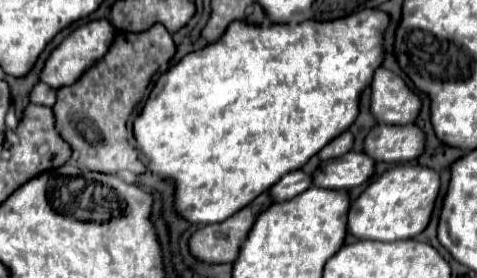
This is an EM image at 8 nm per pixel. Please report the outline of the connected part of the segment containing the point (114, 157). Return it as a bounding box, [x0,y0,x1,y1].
[53,24,175,174]

